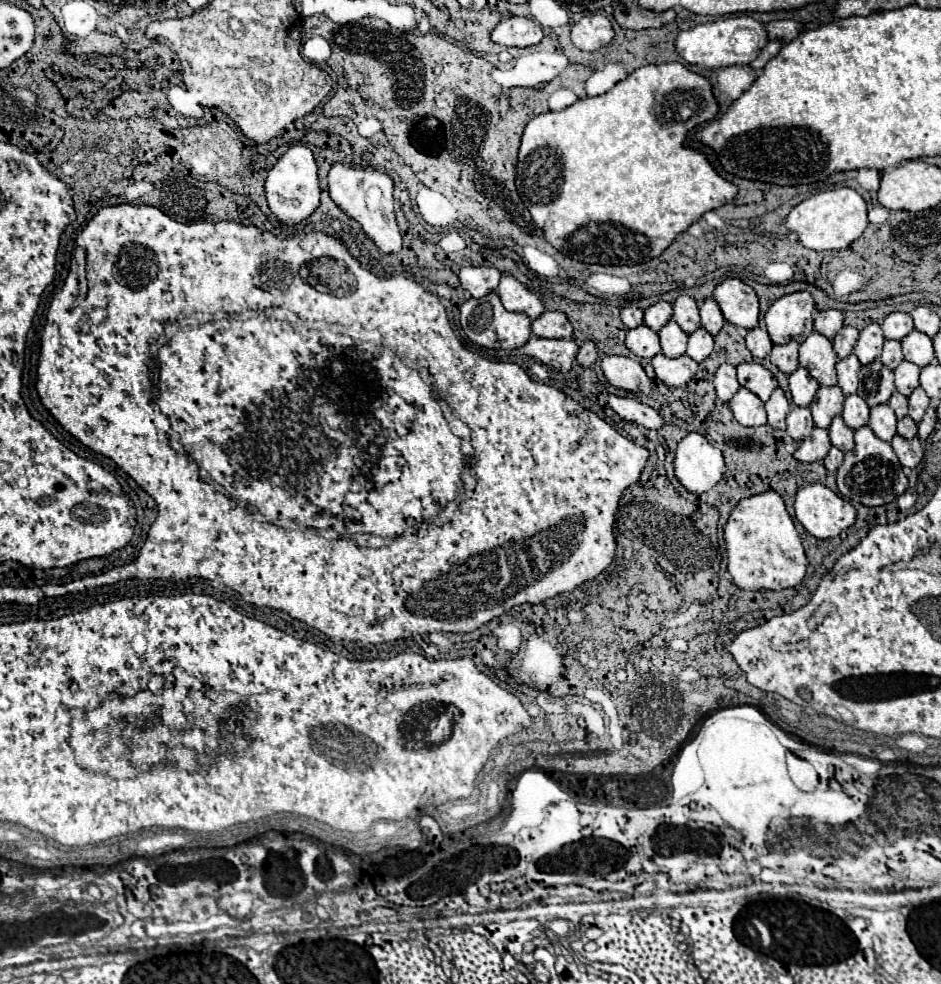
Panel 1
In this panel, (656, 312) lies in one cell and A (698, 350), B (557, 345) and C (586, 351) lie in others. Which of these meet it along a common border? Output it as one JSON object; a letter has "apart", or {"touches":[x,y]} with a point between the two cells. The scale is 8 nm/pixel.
{"A":"apart","B":"apart","C":"apart"}

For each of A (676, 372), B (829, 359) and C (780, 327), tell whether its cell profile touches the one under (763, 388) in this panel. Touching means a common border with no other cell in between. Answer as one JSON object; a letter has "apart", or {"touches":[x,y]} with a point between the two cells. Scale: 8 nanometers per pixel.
{"A":"apart","B":"apart","C":"apart"}

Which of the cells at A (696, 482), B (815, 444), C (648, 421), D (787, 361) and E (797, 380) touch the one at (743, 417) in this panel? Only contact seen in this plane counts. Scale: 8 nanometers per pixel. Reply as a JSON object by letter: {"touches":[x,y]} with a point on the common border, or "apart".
{"A":"apart","B":"apart","C":"apart","D":"apart","E":"apart"}

